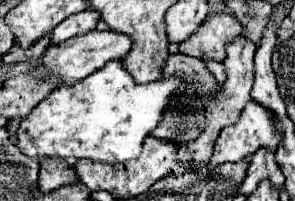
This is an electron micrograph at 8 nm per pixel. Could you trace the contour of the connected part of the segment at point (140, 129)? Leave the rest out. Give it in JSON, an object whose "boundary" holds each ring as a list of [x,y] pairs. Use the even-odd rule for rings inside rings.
{"boundary":[[[110,60],[102,70],[86,76],[82,82],[74,86],[58,86],[52,90],[32,112],[22,120],[18,130],[18,148],[26,156],[54,156],[54,158],[88,158],[92,162],[128,162],[138,158],[142,152],[144,138],[160,124],[164,112],[168,110],[168,102],[176,94],[194,92],[184,78],[170,76],[162,80],[154,80],[148,84],[136,84],[132,74],[124,68],[122,60]]]}

